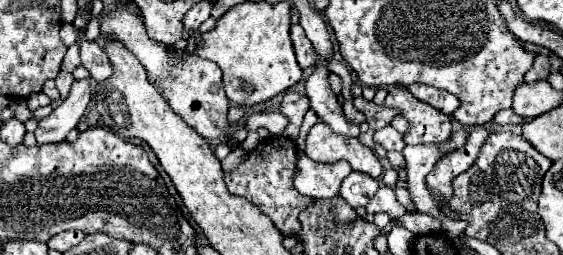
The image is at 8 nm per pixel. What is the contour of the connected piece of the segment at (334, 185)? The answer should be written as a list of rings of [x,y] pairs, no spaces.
[[[298,152],[298,170],[294,178],[294,186],[300,194],[310,196],[314,200],[334,198],[340,192],[342,180],[352,172],[346,160],[336,164],[318,164],[312,162],[304,152]]]

